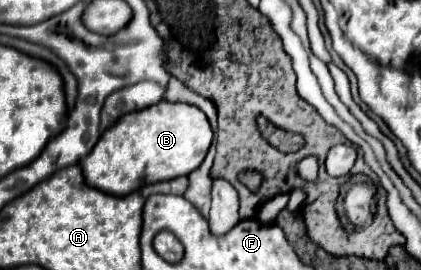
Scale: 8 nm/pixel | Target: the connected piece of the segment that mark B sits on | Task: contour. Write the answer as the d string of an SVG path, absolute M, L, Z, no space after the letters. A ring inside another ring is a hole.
M159 102L157 106L149 106L149 110L141 110L141 114L129 114L129 118L121 118L109 134L103 134L101 140L95 144L95 150L81 160L81 168L89 186L99 188L113 196L125 196L135 190L141 190L147 184L171 180L177 176L187 176L197 170L207 156L213 142L213 130L207 116L189 104L173 104L173 102Z

